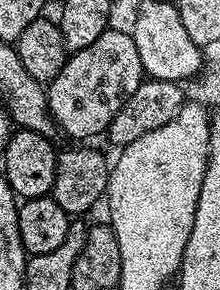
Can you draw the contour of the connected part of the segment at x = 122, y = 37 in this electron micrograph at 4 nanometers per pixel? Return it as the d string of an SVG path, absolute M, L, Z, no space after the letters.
M110 28L87 48L72 51L63 64L63 72L48 83L49 111L56 129L61 130L69 140L93 140L96 134L104 135L109 129L115 112L139 88L143 71L139 60L139 48L135 48L132 33Z

